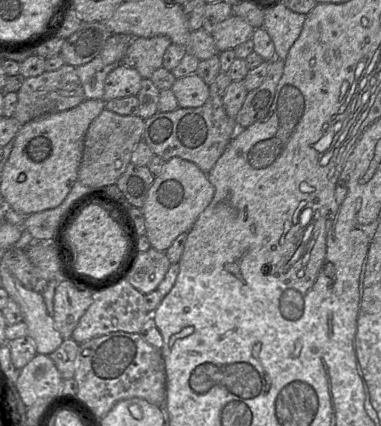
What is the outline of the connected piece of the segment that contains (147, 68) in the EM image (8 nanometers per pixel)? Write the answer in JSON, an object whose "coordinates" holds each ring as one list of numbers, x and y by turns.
{"coordinates":[[166,36,138,37,131,40,126,53,135,60,141,77,150,79,155,70,163,67,163,56,171,44]]}

